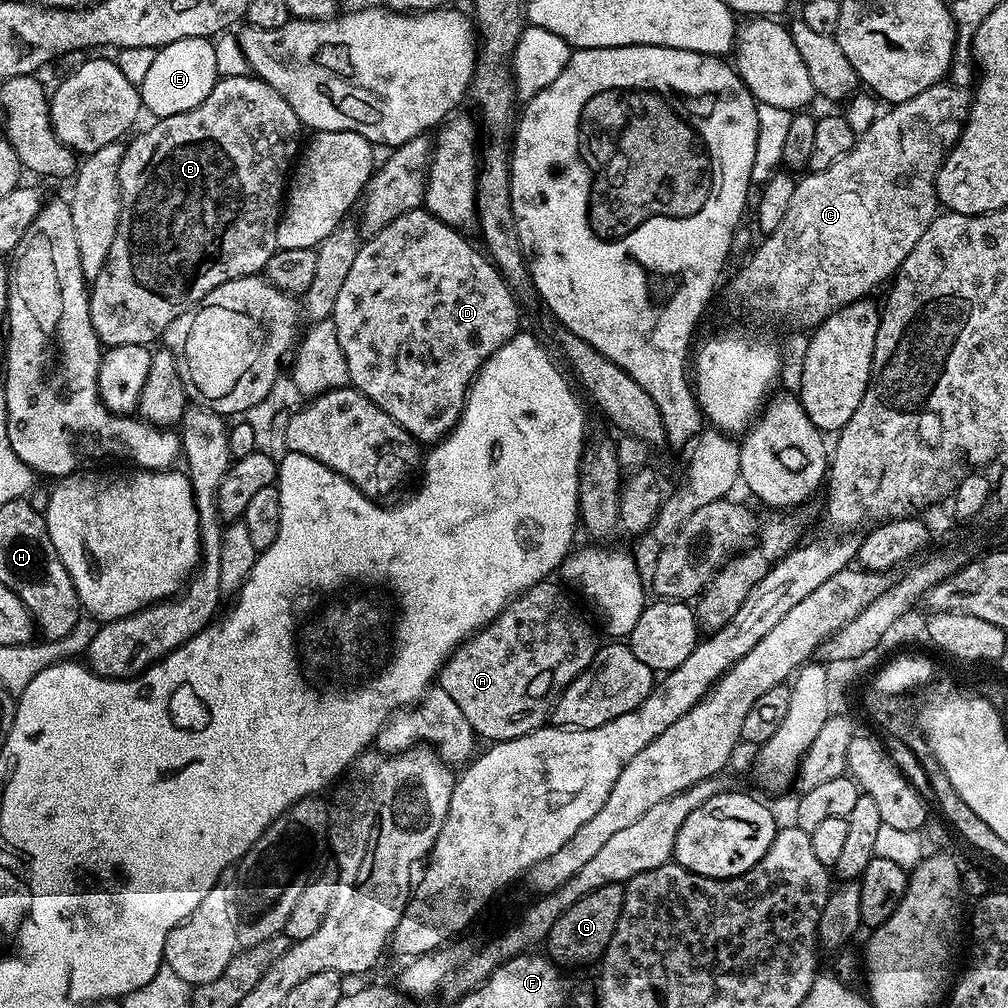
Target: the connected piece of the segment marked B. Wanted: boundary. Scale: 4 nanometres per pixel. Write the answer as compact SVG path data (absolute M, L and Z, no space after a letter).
M252 74L220 76L214 90L210 90L206 102L194 106L194 110L189 112L162 116L152 123L156 124L150 125L141 136L133 135L131 137L132 145L129 143L124 149L124 157L118 166L118 182L120 183L118 230L114 234L114 242L110 242L110 254L102 270L90 284L88 298L90 322L98 334L101 345L108 348L134 346L135 344L155 345L163 337L170 322L174 322L174 318L184 316L193 306L199 305L204 296L210 294L210 290L231 280L237 280L243 276L254 276L265 271L268 260L277 251L276 226L280 222L282 201L286 196L286 181L289 179L287 178L288 160L295 161L298 149L301 147L302 125L298 114L294 114L290 102L286 102L286 98L282 98L282 94L274 90L274 86L270 86Z

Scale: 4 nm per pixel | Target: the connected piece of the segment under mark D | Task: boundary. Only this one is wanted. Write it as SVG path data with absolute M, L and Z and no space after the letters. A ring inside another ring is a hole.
M423 206L402 213L400 217L394 218L392 222L385 225L379 233L361 243L354 264L350 267L350 274L347 275L346 282L343 283L342 290L338 293L337 301L334 302L330 317L338 330L338 346L342 346L342 354L346 354L346 370L351 387L358 389L366 398L370 398L370 402L374 402L374 406L378 406L387 416L394 418L394 422L398 422L398 426L405 428L412 437L420 442L425 442L424 440L439 442L451 432L452 427L460 421L464 400L468 396L468 387L480 373L482 365L522 328L520 308L516 305L517 297L508 287L495 264L479 247L476 249L463 236L464 234L463 231L453 228L451 224L439 220L434 213L429 212Z

